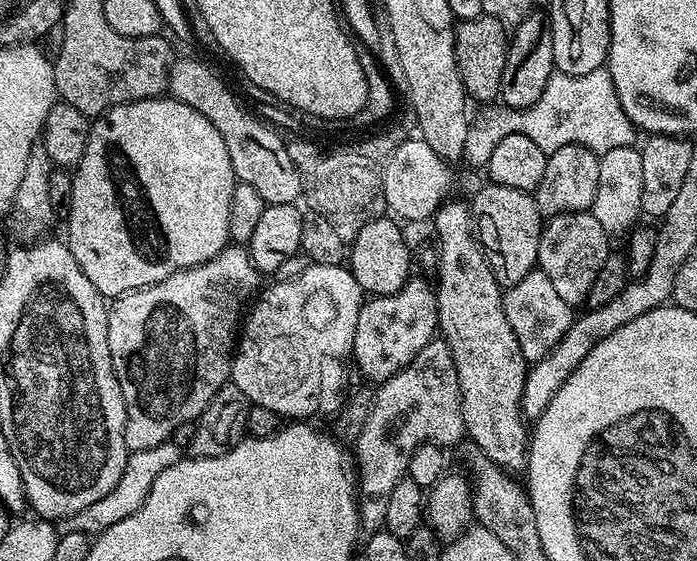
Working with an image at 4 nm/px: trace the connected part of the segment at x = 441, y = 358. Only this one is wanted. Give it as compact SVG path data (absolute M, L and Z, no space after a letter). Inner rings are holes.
M434 338L398 374L375 389L370 418L366 418L366 427L356 439L356 506L360 509L361 533L371 534L384 528L390 494L407 477L414 450L429 442L449 446L463 441L465 436L454 354L450 354L444 339Z

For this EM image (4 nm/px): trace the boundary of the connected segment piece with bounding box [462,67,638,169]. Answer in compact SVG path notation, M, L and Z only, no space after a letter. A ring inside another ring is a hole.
M605 67L578 76L553 71L535 106L525 108L521 112L505 108L499 102L485 105L483 108L485 109L478 118L475 117L469 125L462 154L463 163L466 162L474 168L487 167L489 154L493 152L494 147L502 142L506 134L514 132L526 134L547 154L561 149L562 146L578 144L586 146L599 156L622 146L633 145L635 136L638 136L635 125L626 117L621 103L618 102L613 79Z

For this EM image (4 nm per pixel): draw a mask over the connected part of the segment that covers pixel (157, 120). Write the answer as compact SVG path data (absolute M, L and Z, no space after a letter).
M165 94L156 97L155 100L132 100L128 104L107 108L101 116L91 121L86 150L80 161L74 165L72 172L72 197L66 217L68 249L74 254L82 274L90 278L90 282L105 298L123 296L125 292L135 292L138 288L157 284L170 278L170 274L198 266L214 258L223 248L229 247L230 198L237 183L234 166L230 166L230 154L226 150L226 142L222 142L222 134L218 134L218 130L214 130L214 126L205 116L198 114L194 106L186 106L186 102Z

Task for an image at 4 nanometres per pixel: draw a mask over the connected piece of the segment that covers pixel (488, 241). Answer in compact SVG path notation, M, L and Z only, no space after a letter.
M491 182L485 185L470 199L474 232L480 247L484 249L484 257L488 260L494 278L501 289L507 290L522 282L522 278L526 278L526 274L537 267L542 217L533 193Z

